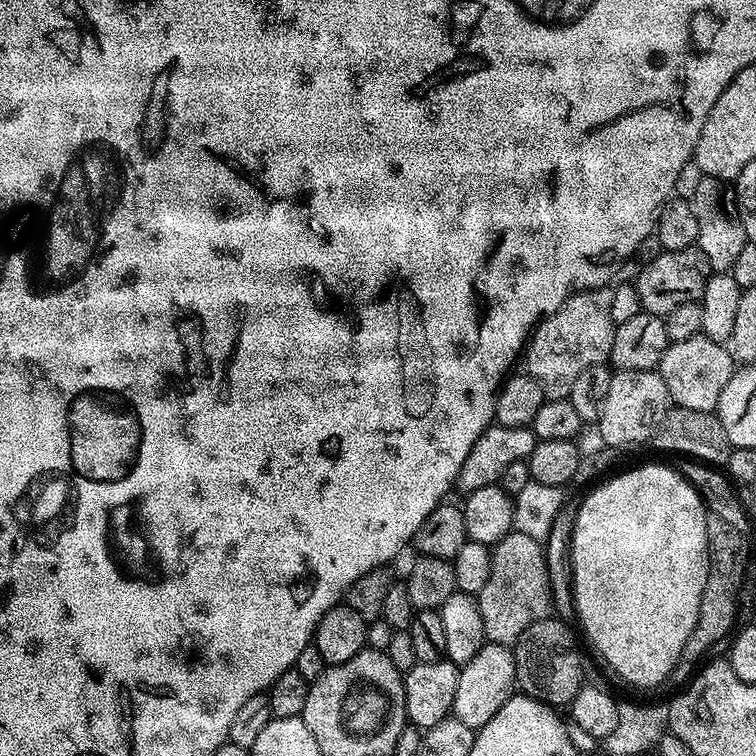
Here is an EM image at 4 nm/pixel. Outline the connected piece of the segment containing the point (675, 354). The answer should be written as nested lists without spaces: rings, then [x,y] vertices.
[[[701,334],[686,338],[686,342],[669,343],[660,359],[658,371],[662,382],[666,382],[666,390],[675,407],[715,412],[718,398],[722,398],[722,390],[726,390],[726,382],[730,382],[734,365],[723,344]]]

